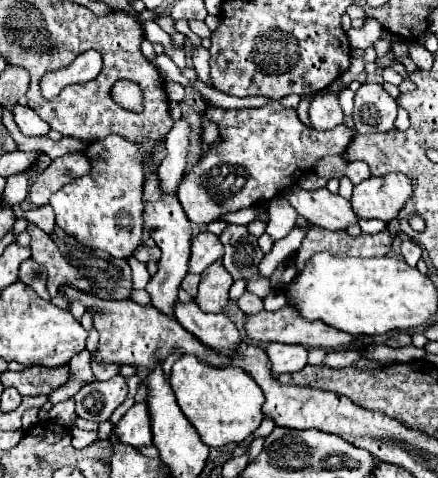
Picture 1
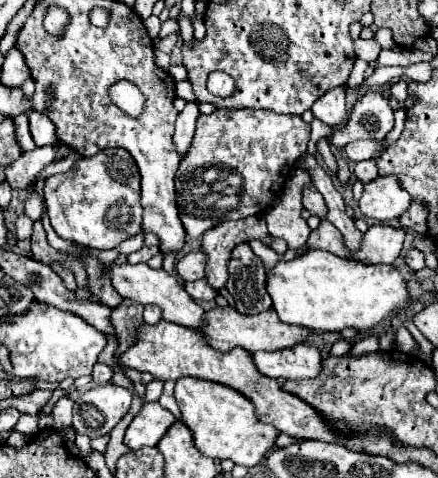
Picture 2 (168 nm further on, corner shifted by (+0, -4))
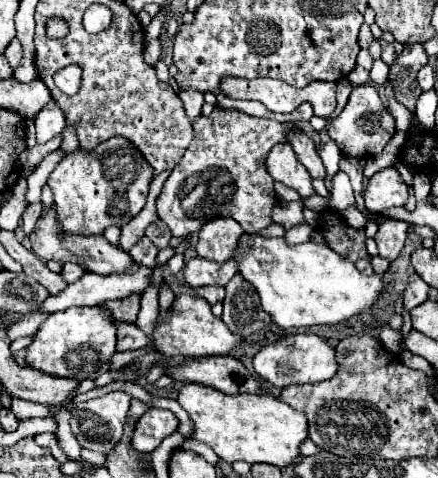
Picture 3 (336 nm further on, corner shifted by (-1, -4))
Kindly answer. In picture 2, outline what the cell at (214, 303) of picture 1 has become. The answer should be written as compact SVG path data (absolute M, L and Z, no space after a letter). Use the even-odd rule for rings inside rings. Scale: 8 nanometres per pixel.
M264 216L244 218L238 222L222 222L206 230L202 236L202 252L208 258L206 280L214 290L224 288L228 278L228 262L234 246L248 242L250 238L264 238L268 234Z

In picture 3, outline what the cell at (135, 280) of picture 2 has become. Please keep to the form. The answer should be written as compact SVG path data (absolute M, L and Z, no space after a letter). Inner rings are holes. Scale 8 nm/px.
M55 206L49 210L49 214L45 218L41 218L37 222L37 228L35 232L31 234L31 244L33 244L33 252L43 258L43 262L47 260L55 260L55 262L75 262L75 264L81 264L83 268L87 268L89 272L95 272L95 274L119 274L119 270L127 270L127 266L131 266L133 258L123 252L121 248L117 246L111 246L103 236L69 236L69 234L63 234L59 230L59 226L55 224Z

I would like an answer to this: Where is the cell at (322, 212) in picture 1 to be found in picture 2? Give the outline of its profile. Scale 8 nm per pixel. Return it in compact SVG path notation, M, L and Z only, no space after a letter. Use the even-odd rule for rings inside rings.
M310 182L310 184L306 184L306 186L302 188L302 204L304 204L304 208L306 208L306 210L310 210L310 214L320 216L322 220L326 218L328 208L326 208L326 204L324 204L322 194L316 190L316 186L314 186L312 182Z

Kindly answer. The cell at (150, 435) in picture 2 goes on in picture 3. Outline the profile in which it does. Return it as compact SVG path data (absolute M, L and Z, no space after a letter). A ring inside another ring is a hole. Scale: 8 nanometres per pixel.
M149 408L137 422L131 446L137 452L153 452L165 436L169 436L173 430L177 430L179 420L171 410L159 410Z

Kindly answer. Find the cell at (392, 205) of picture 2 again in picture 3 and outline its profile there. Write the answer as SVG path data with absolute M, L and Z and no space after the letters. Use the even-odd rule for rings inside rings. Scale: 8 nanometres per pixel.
M391 166L369 178L363 198L367 210L385 212L395 206L405 206L409 198L409 188L403 182L401 174Z

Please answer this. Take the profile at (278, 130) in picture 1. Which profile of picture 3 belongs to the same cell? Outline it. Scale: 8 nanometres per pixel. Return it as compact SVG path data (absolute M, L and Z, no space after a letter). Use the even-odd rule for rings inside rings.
M215 106L215 110L209 116L199 116L193 124L195 138L189 144L187 152L183 154L181 162L173 168L171 176L167 178L159 198L157 198L157 214L159 218L169 226L171 234L177 238L189 236L193 232L199 232L203 222L209 222L211 218L219 218L221 214L229 214L233 220L241 224L245 232L257 232L271 224L271 208L277 204L275 190L273 190L273 178L265 166L265 158L271 152L275 144L287 144L287 134L299 132L301 128L295 122L275 122L267 118L255 118L249 114L243 114L239 110L225 110Z

